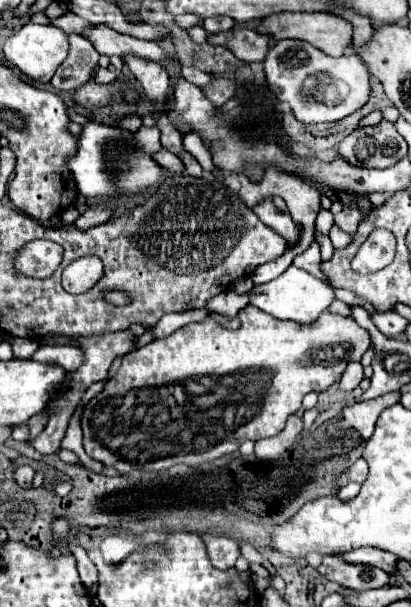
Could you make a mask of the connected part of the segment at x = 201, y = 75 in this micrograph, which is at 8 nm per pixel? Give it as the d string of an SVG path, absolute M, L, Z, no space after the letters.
M181 67L181 75L187 79L187 81L199 86L203 87L212 82L212 80L218 78L218 75L215 74L207 74L203 71L198 71L198 69L193 67Z

